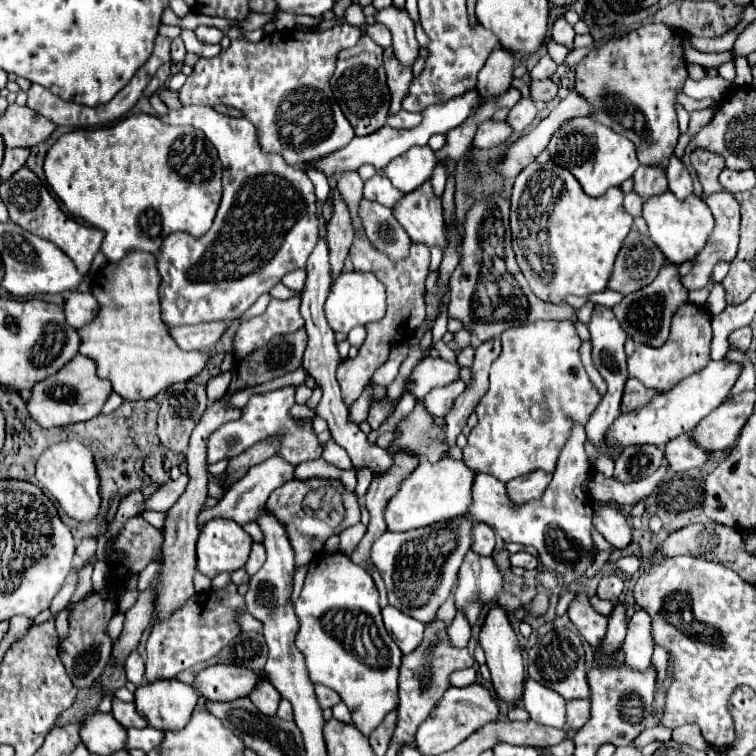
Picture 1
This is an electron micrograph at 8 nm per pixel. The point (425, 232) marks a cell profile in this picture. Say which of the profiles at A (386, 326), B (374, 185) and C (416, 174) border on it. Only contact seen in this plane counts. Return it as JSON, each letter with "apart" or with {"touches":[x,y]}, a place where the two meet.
{"A":{"touches":[422,243]},"B":{"touches":[398,201]},"C":{"touches":[418,187]}}

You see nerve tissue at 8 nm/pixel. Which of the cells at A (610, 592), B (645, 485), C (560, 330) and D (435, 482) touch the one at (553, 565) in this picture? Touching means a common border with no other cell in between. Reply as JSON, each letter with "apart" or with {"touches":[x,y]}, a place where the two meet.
{"A":"apart","B":{"touches":[584,489]},"C":{"touches":[565,444]},"D":{"touches":[470,493]}}

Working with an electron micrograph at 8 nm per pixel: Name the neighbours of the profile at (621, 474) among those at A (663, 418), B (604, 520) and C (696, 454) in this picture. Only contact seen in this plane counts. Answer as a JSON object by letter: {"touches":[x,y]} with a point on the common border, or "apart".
{"A":{"touches":[643,444]},"B":"apart","C":{"touches":[665,456]}}

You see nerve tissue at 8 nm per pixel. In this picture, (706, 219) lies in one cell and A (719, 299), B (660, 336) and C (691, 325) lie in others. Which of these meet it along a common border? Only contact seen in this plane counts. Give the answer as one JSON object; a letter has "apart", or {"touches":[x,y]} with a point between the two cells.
{"A":"apart","B":{"touches":[671,262]},"C":"apart"}

